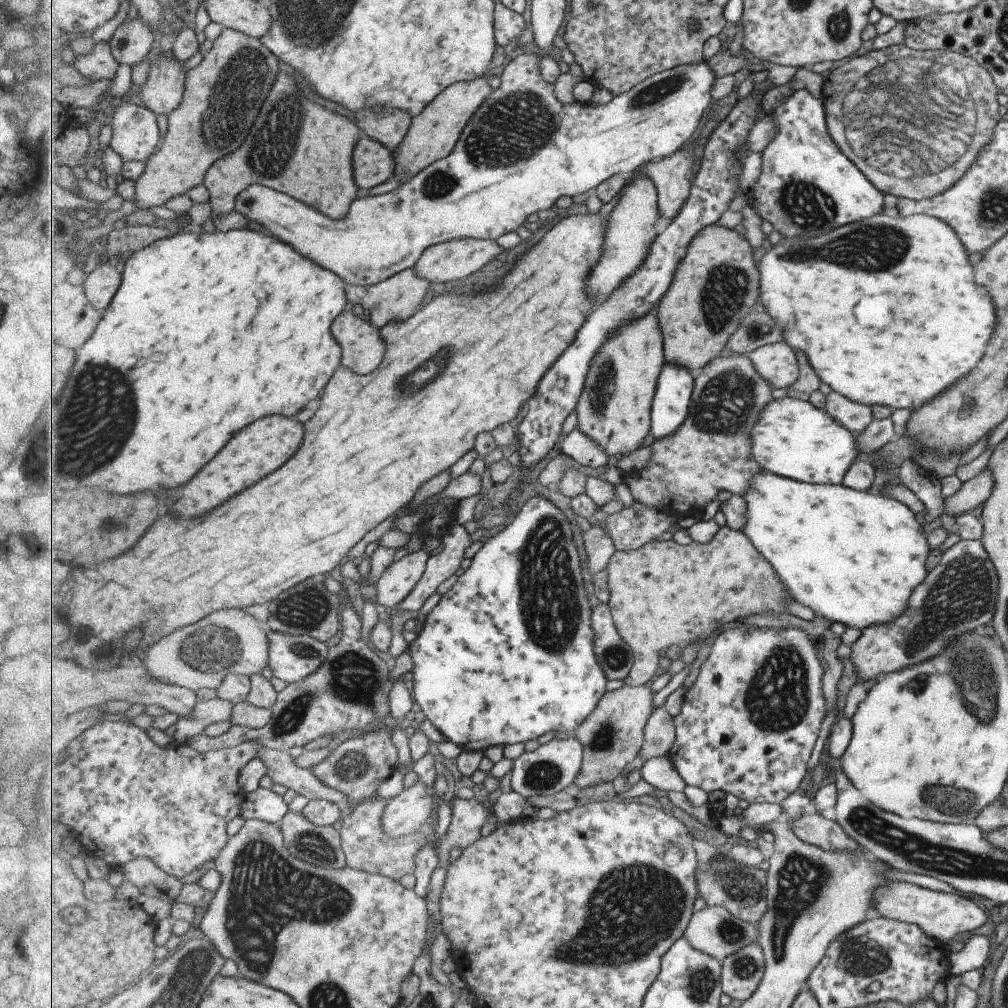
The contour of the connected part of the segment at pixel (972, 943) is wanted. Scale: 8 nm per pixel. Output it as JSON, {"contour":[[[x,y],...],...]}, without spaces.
{"contour":[[[974,934],[965,942],[962,950],[949,954],[949,972],[954,975],[974,969],[980,970],[988,954],[990,954],[990,940],[986,935]]]}

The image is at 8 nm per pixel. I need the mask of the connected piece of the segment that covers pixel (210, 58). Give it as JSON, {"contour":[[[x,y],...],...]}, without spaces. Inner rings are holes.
{"contour":[[[226,28],[220,38],[215,40],[211,51],[204,55],[204,60],[189,72],[184,100],[168,118],[169,128],[164,142],[147,162],[145,171],[136,181],[136,194],[132,199],[135,199],[137,208],[152,210],[158,206],[166,206],[172,198],[204,185],[207,174],[220,159],[225,159],[244,146],[274,84],[278,82],[280,72],[281,58],[270,50],[264,40],[250,36],[249,33]]]}

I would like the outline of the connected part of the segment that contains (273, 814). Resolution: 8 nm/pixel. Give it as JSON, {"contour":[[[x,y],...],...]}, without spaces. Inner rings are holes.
{"contour":[[[259,788],[256,792],[247,795],[244,803],[243,817],[249,819],[260,819],[267,823],[280,825],[288,811],[290,811],[290,794],[280,796],[274,790]]]}

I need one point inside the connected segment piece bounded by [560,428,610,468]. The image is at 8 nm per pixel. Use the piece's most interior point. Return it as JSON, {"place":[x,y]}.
{"place":[578,444]}

